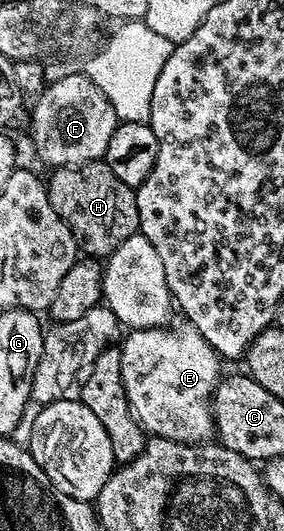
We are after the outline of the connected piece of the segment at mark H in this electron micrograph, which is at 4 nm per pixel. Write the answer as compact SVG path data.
M106 161L85 162L82 166L60 166L51 174L54 175L46 182L48 200L52 200L52 208L56 208L56 212L74 233L74 239L78 241L78 249L83 255L93 256L99 260L105 259L114 250L120 248L129 237L139 233L135 187L124 184L124 180L120 180L116 172L108 168Z

